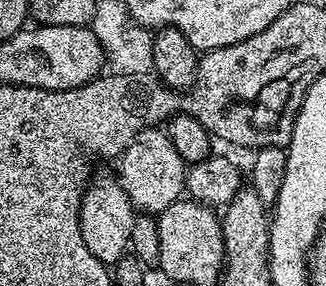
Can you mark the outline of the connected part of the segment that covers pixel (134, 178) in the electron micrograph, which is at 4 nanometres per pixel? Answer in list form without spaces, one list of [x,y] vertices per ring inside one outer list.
[[[166,129],[136,130],[139,131],[131,134],[131,143],[121,151],[117,159],[117,180],[136,211],[147,216],[158,216],[165,212],[165,208],[169,208],[169,204],[184,197],[188,163],[183,162],[181,156],[177,156],[177,148],[173,148],[173,140],[169,140]]]

